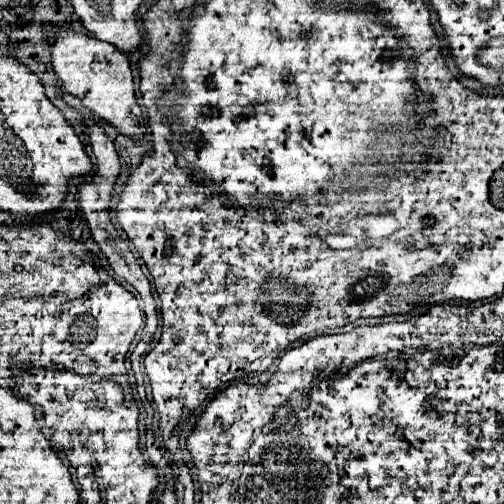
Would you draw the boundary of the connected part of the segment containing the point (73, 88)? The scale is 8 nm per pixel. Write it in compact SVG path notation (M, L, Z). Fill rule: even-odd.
M61 23L57 25L55 43L51 45L51 65L57 77L63 81L63 87L81 97L83 105L95 113L95 119L105 119L123 135L131 135L135 139L145 133L145 129L139 127L143 125L143 113L135 99L129 61L121 51L115 49L115 45L77 33L69 23Z

